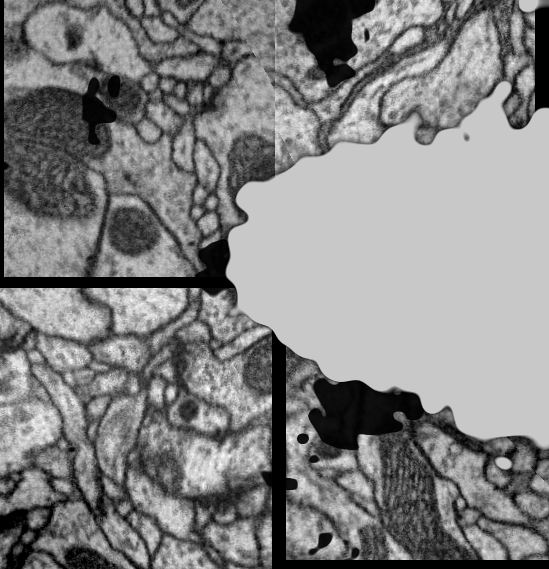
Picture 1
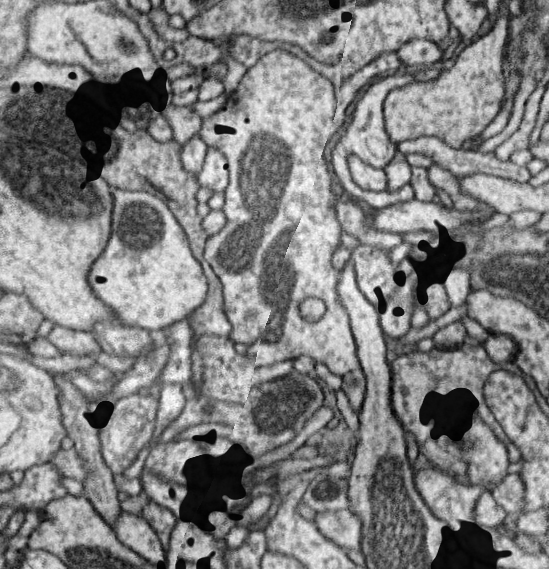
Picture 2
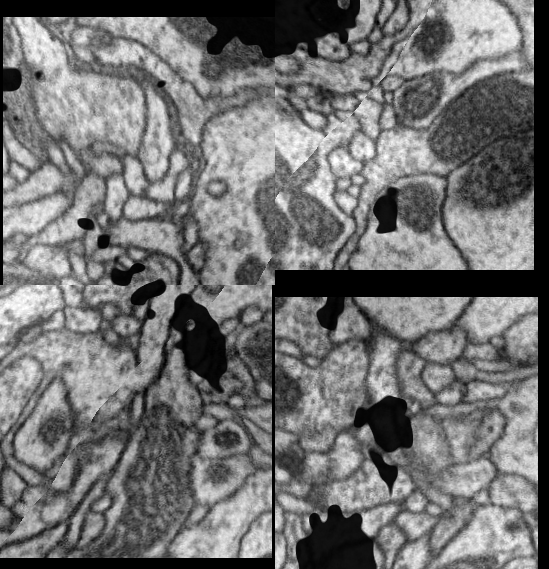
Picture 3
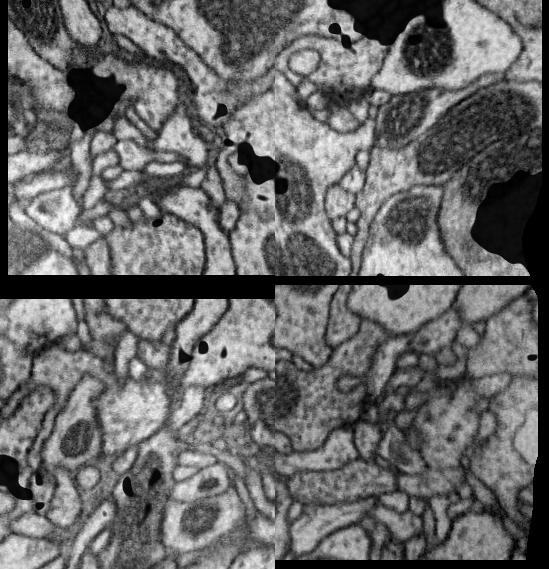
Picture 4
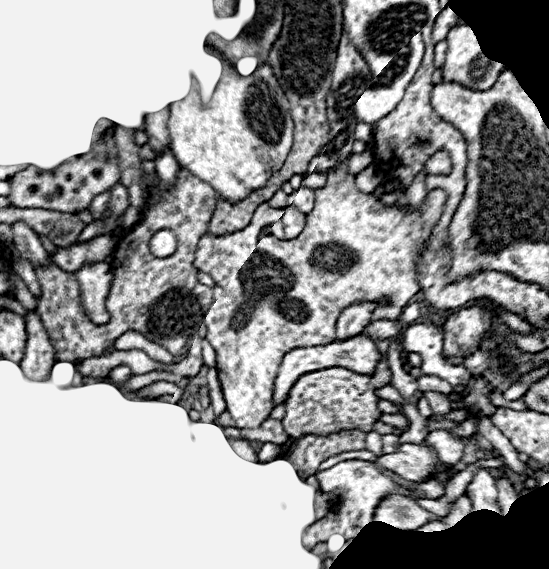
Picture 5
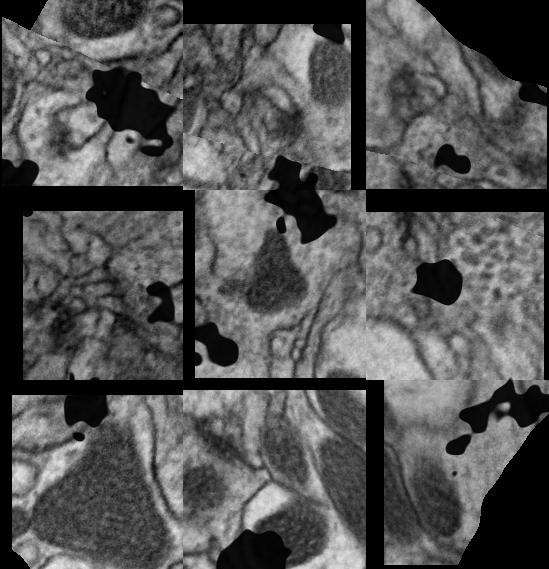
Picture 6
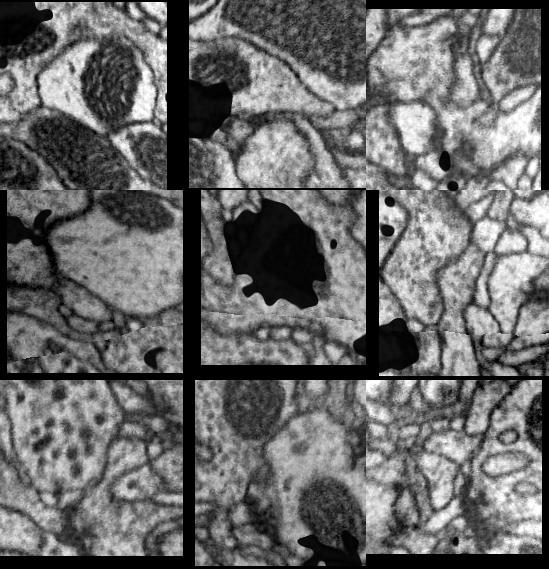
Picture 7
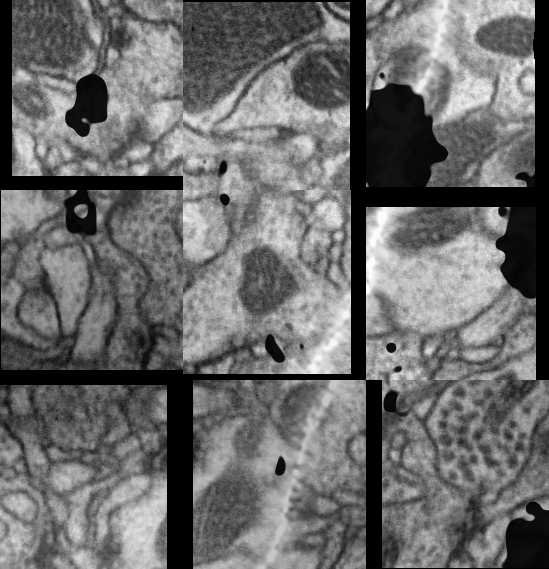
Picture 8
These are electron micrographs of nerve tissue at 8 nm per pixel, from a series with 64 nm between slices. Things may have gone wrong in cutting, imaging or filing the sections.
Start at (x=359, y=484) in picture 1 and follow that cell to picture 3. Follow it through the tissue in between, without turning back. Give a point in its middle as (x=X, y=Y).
(x=214, y=480)

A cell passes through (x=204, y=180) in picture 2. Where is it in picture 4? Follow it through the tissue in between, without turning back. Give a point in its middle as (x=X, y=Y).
(x=337, y=203)

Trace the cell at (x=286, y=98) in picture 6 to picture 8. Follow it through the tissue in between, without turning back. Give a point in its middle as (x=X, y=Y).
(x=133, y=486)

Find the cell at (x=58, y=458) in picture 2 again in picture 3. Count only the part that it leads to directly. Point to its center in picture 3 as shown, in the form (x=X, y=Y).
(x=463, y=480)

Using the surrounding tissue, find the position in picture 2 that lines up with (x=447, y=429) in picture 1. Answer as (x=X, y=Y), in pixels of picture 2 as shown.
(x=440, y=469)

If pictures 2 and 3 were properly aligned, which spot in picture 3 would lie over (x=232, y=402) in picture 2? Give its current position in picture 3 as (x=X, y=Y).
(x=322, y=418)

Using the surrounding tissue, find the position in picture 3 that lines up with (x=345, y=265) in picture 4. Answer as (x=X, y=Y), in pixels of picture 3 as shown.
(x=349, y=226)

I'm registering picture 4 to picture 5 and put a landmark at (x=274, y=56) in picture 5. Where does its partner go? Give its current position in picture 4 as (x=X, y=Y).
(x=455, y=174)

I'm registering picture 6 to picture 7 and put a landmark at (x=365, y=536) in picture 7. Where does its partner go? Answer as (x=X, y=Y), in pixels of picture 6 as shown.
(x=318, y=43)

